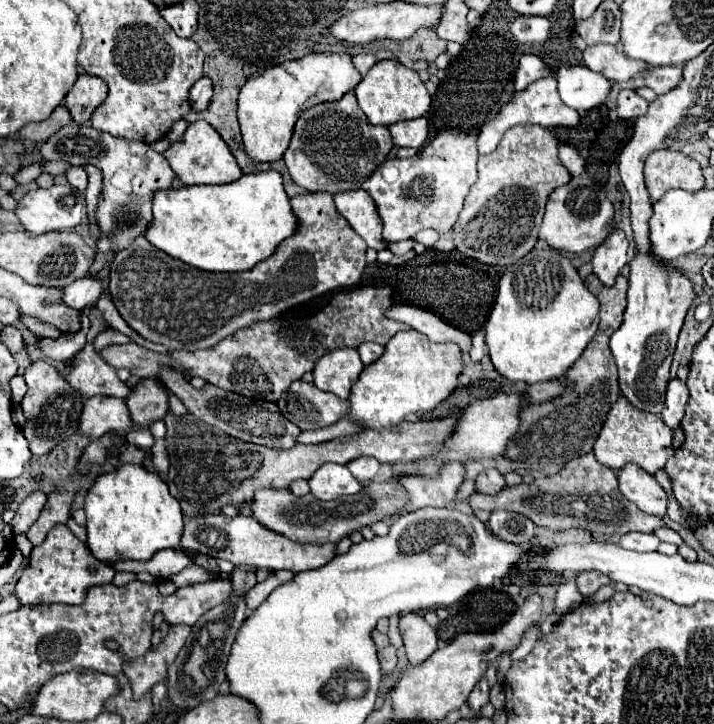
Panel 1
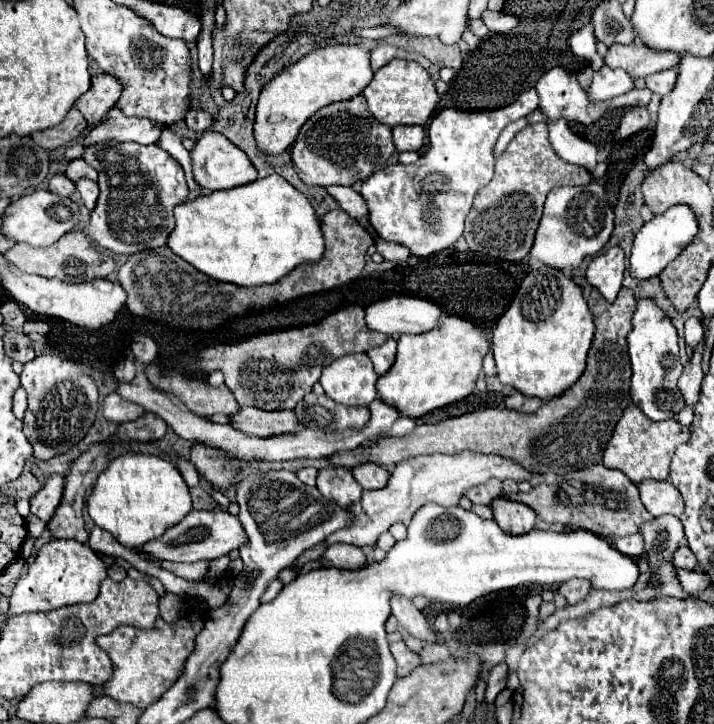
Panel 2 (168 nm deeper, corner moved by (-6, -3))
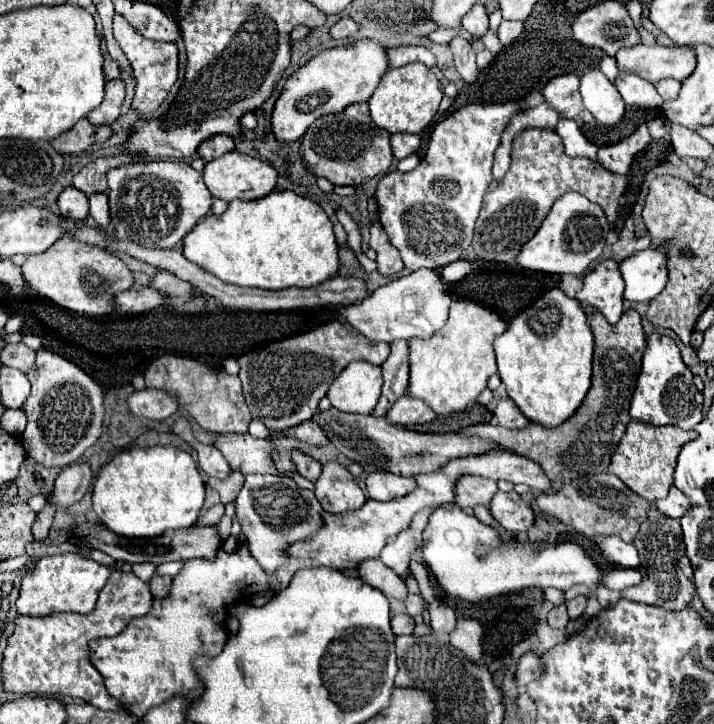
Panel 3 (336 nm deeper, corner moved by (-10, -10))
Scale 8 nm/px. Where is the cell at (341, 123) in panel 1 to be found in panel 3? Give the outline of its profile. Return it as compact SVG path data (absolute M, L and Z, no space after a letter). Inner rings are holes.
M354 103L340 113L332 113L316 119L300 141L300 153L308 171L314 177L326 177L332 185L362 185L364 181L370 181L376 175L386 175L394 159L390 151L390 133L374 125L368 113L368 103Z

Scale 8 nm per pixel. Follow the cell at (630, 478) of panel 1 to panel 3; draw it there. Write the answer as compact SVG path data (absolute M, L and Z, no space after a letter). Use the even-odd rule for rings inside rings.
M670 487L668 497L654 501L654 507L656 507L662 515L666 515L666 517L680 519L680 517L688 511L690 503L688 503L688 499L686 499L686 495L684 495L682 491L678 491L676 487Z

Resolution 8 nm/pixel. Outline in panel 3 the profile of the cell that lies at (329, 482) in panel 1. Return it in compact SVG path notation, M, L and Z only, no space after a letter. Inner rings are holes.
M336 461L324 465L322 475L316 481L314 493L318 495L318 501L328 513L342 513L348 509L356 509L362 507L362 503L366 501L364 491L358 487L356 479L344 465Z

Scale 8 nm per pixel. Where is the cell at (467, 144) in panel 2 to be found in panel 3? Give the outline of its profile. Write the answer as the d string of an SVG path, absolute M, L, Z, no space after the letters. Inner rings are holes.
M514 101L460 107L436 123L428 153L414 171L392 171L380 179L374 195L380 223L410 271L444 267L458 261L470 247L482 197L494 179L494 151L518 111L522 111L522 105Z

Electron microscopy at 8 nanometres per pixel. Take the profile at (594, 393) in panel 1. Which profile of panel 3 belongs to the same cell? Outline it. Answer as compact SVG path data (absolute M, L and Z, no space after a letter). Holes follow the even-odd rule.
M636 309L624 311L622 319L616 325L610 325L602 313L594 311L590 319L590 327L594 333L594 373L592 387L584 397L578 411L566 419L566 423L558 427L542 427L538 423L530 423L524 429L506 429L500 425L478 423L466 427L458 433L464 437L478 437L496 443L504 451L518 453L536 461L546 477L554 483L568 483L580 475L604 473L610 465L610 459L620 443L620 437L630 423L630 399L636 387L636 377L640 373L642 351L646 347L646 335L640 325L640 315Z

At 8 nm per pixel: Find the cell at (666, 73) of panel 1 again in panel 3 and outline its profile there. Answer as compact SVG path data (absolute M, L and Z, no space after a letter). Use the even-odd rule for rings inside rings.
M662 79L654 87L656 87L656 91L658 91L658 95L662 99L676 99L678 91L680 91L680 81L676 81L676 79Z

